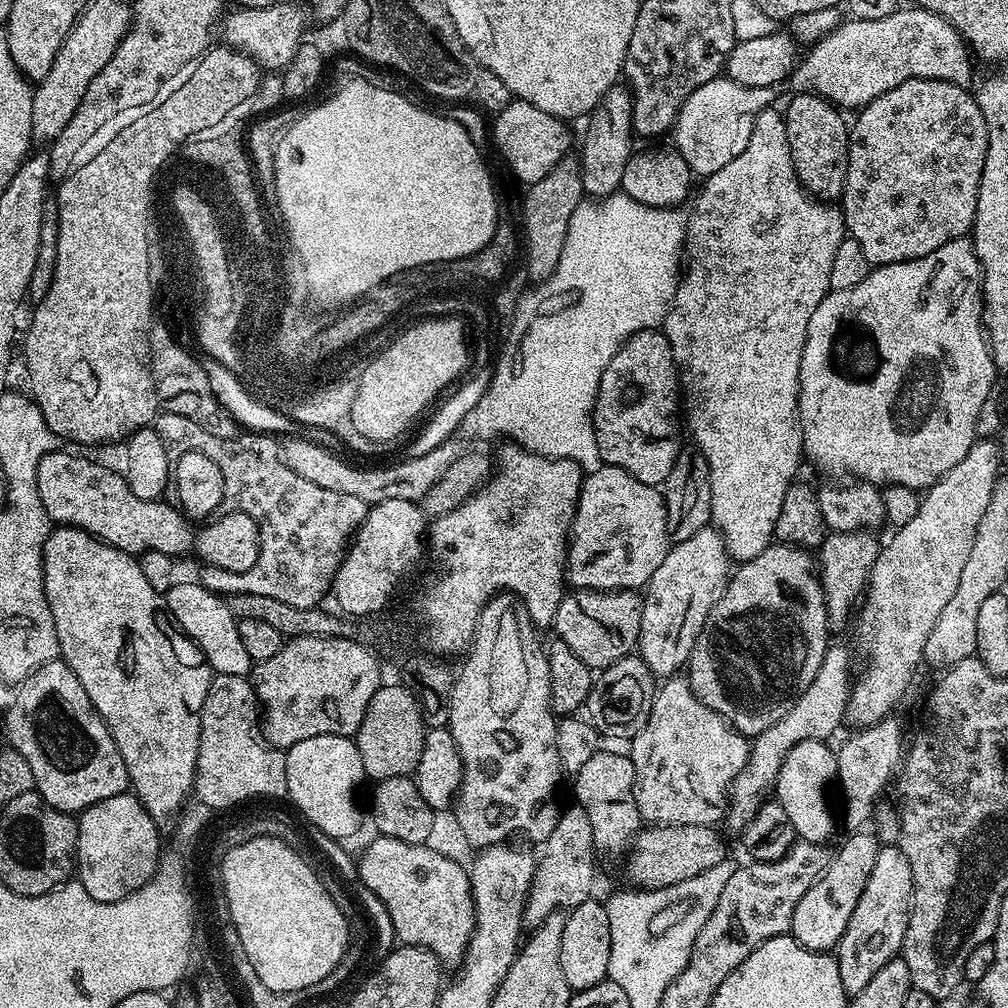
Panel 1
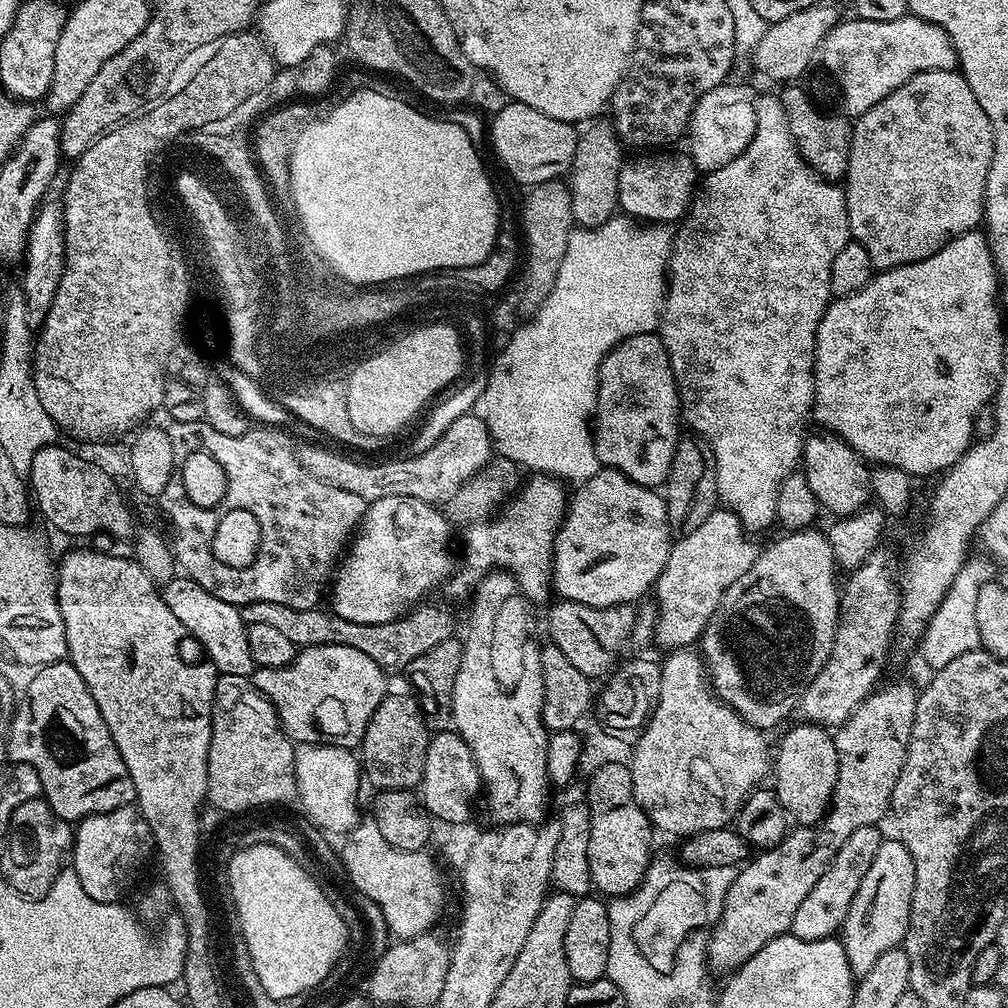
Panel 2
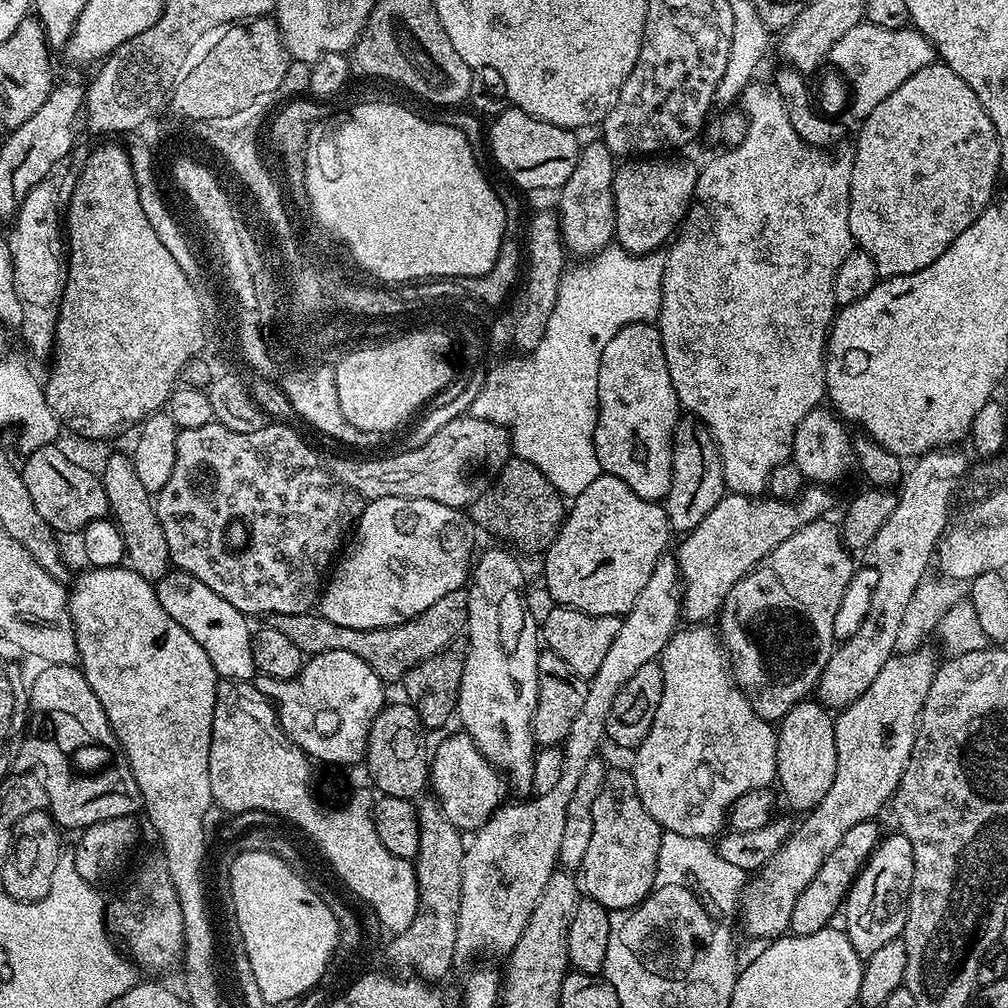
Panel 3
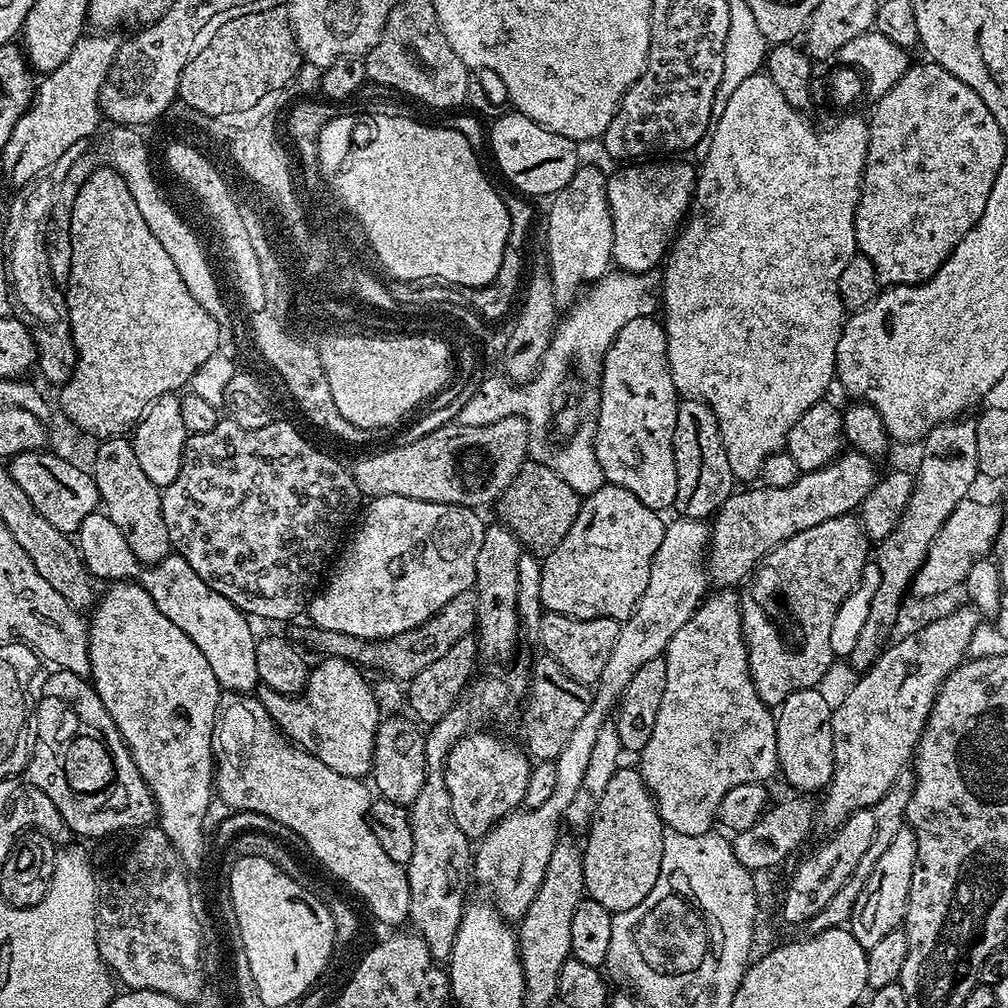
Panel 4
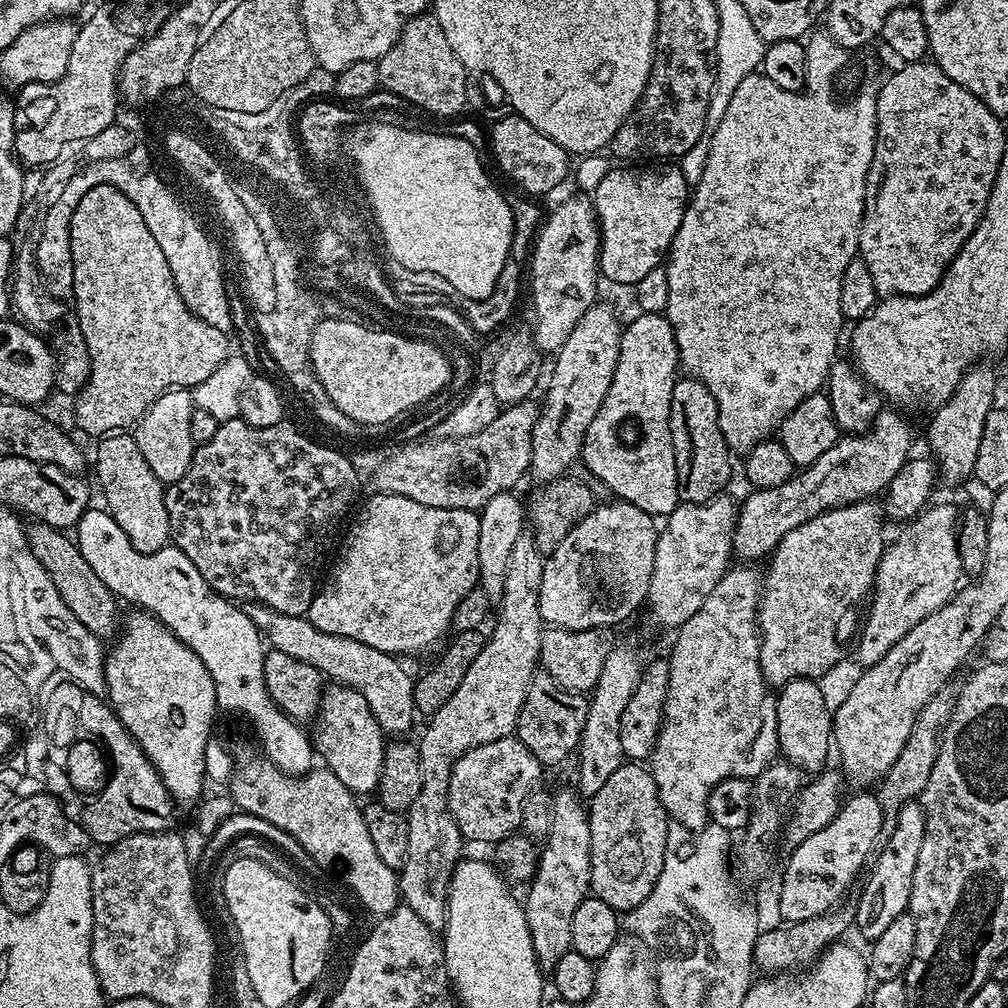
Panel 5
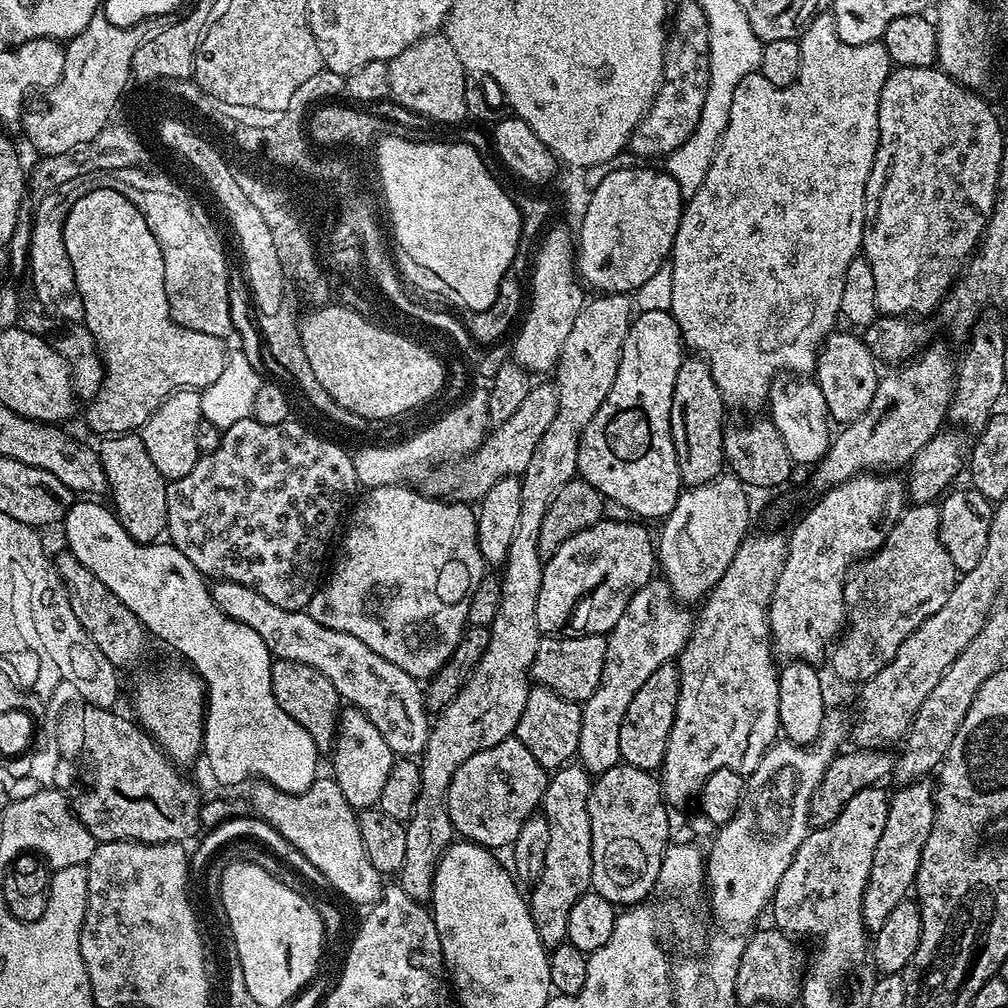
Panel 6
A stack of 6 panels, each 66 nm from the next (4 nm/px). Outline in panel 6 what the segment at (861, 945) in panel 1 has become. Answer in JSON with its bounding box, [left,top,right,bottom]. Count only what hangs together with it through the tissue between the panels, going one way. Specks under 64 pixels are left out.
[862,779,936,934]

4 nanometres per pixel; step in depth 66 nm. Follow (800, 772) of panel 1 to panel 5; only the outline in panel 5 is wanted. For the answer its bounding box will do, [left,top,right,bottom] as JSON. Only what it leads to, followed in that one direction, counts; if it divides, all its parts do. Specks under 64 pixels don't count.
[776,680,833,774]

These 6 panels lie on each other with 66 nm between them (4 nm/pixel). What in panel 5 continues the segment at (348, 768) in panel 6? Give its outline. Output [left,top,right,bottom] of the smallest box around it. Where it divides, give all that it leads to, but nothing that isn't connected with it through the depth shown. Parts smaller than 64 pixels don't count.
[310,683,386,794]

